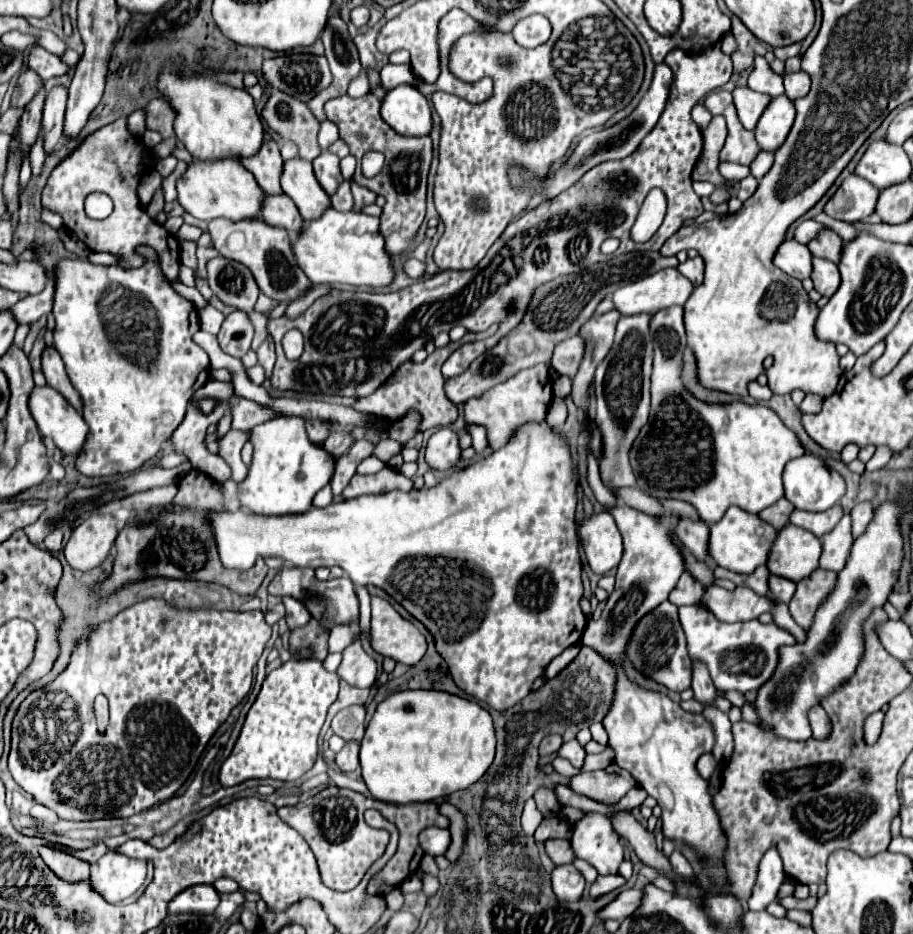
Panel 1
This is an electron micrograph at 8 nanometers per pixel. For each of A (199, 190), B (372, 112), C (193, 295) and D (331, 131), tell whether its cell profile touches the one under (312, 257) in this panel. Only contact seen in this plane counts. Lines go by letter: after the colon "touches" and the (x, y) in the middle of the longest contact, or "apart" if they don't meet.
A: apart
B: touches (383, 239)
C: apart
D: apart

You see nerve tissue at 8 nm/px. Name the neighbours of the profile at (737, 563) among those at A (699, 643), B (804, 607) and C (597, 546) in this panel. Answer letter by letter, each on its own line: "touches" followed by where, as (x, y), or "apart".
A: apart
B: apart
C: apart

